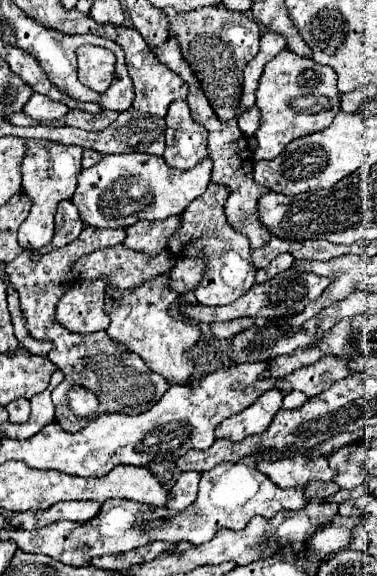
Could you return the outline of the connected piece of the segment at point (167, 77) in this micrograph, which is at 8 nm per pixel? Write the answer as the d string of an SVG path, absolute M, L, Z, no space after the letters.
M111 26L111 40L119 42L119 46L125 50L129 76L131 76L131 80L135 84L135 102L133 102L135 110L153 114L157 118L163 118L167 114L167 108L169 108L169 104L173 100L179 100L179 98L187 96L189 88L183 82L183 78L177 76L173 70L169 70L165 64L161 64L157 60L157 56L151 52L151 48L147 46L147 42L143 40L143 36L135 28Z

